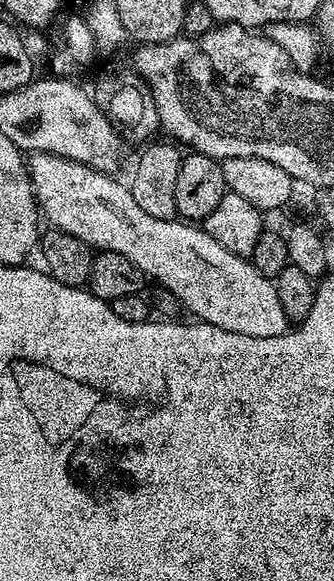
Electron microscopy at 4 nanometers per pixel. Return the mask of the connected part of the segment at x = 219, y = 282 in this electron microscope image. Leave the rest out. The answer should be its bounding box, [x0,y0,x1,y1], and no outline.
[28,152,288,338]

